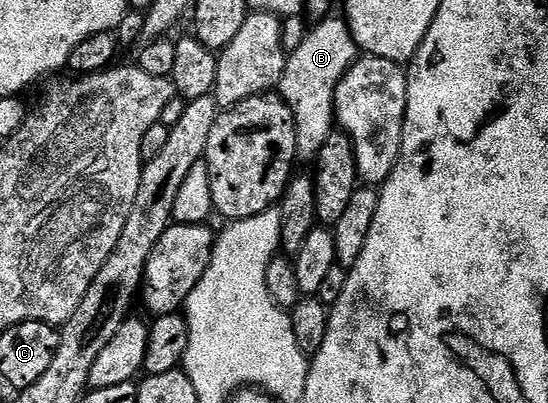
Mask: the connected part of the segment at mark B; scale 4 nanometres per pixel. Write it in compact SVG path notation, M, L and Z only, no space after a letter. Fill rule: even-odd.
M327 17L318 22L307 33L298 49L286 56L277 84L280 98L292 116L297 118L296 144L300 150L303 148L311 151L310 153L317 153L328 135L332 134L335 123L334 87L355 62L359 53L346 22L342 18L333 18ZM299 117L303 119L300 120Z

